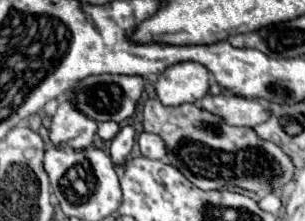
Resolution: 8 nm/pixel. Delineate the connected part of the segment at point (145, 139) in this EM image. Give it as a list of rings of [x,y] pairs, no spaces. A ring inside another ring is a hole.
[[[141,133],[139,139],[137,139],[137,145],[139,145],[139,151],[143,157],[149,157],[149,159],[165,159],[165,151],[163,151],[163,141],[159,139],[159,135],[153,135],[153,133]]]

